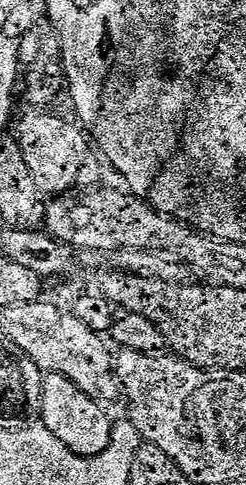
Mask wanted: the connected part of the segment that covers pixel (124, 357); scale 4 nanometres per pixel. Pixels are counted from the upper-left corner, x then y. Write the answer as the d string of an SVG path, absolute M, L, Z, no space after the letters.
M124 351L114 359L114 372L120 378L120 387L124 390L124 399L128 402L127 422L138 429L141 440L147 446L162 449L170 461L179 467L182 465L182 457L186 457L188 452L188 435L184 435L184 430L188 427L188 402L192 400L192 395L200 391L200 383L208 379L208 370L206 367L196 367L192 363L187 363L175 353L168 355L147 355L144 351Z

